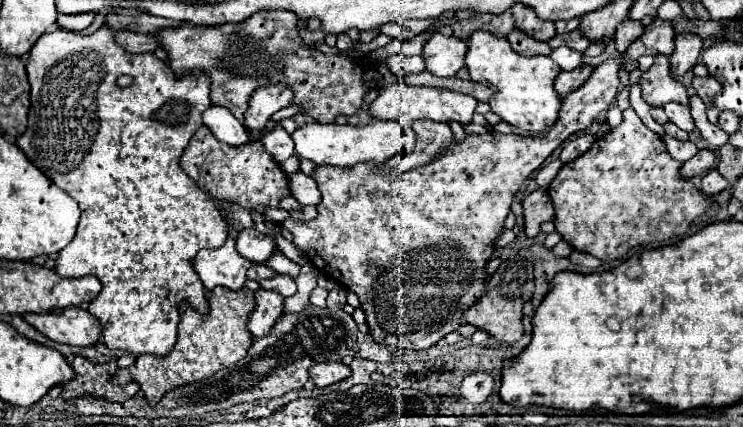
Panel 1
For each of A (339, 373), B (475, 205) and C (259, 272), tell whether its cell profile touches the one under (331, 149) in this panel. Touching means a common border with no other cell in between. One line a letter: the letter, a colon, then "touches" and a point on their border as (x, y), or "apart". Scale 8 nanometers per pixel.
A: apart
B: touches (349, 167)
C: apart

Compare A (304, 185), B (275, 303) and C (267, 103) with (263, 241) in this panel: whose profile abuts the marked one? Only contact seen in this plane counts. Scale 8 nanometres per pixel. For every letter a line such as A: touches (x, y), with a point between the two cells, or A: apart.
A: apart
B: apart
C: apart

